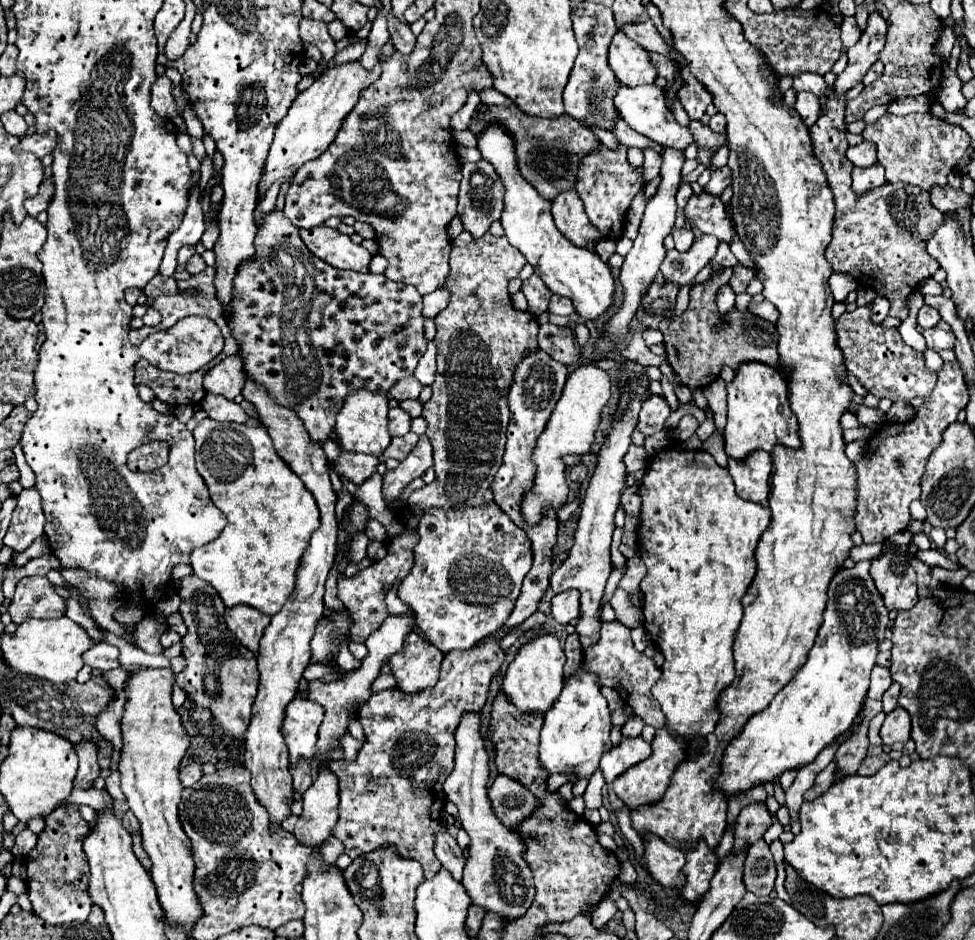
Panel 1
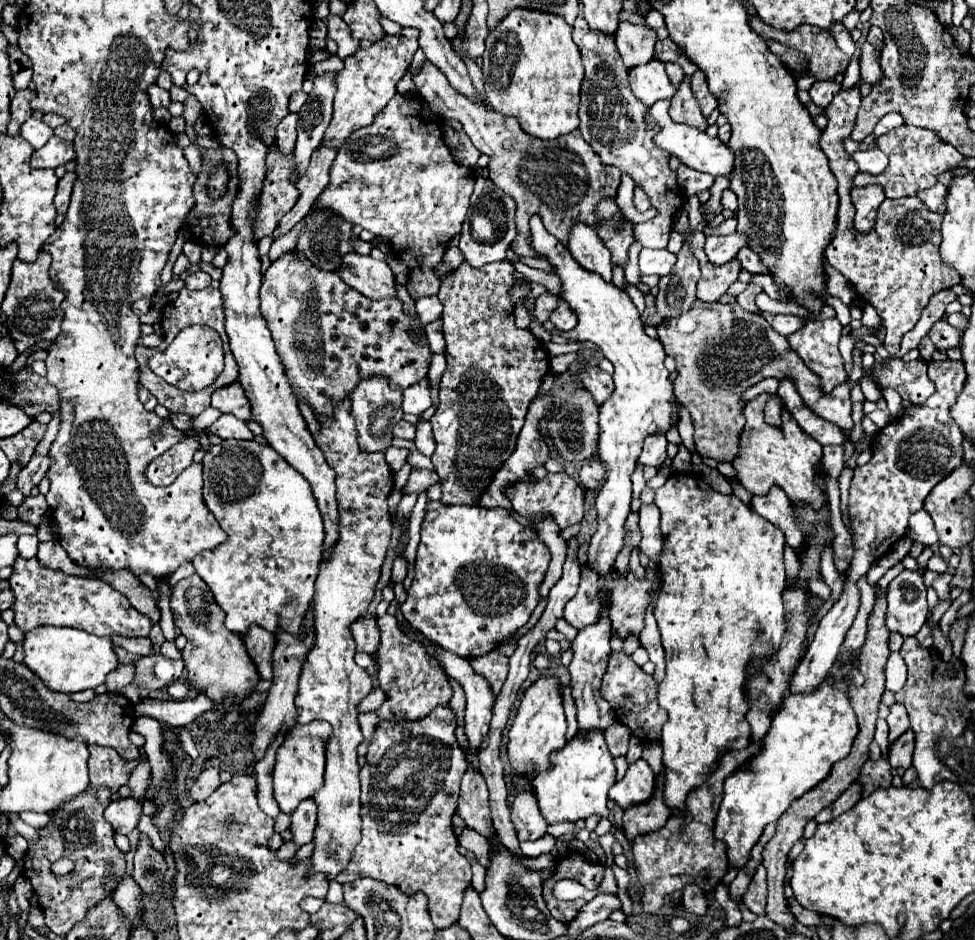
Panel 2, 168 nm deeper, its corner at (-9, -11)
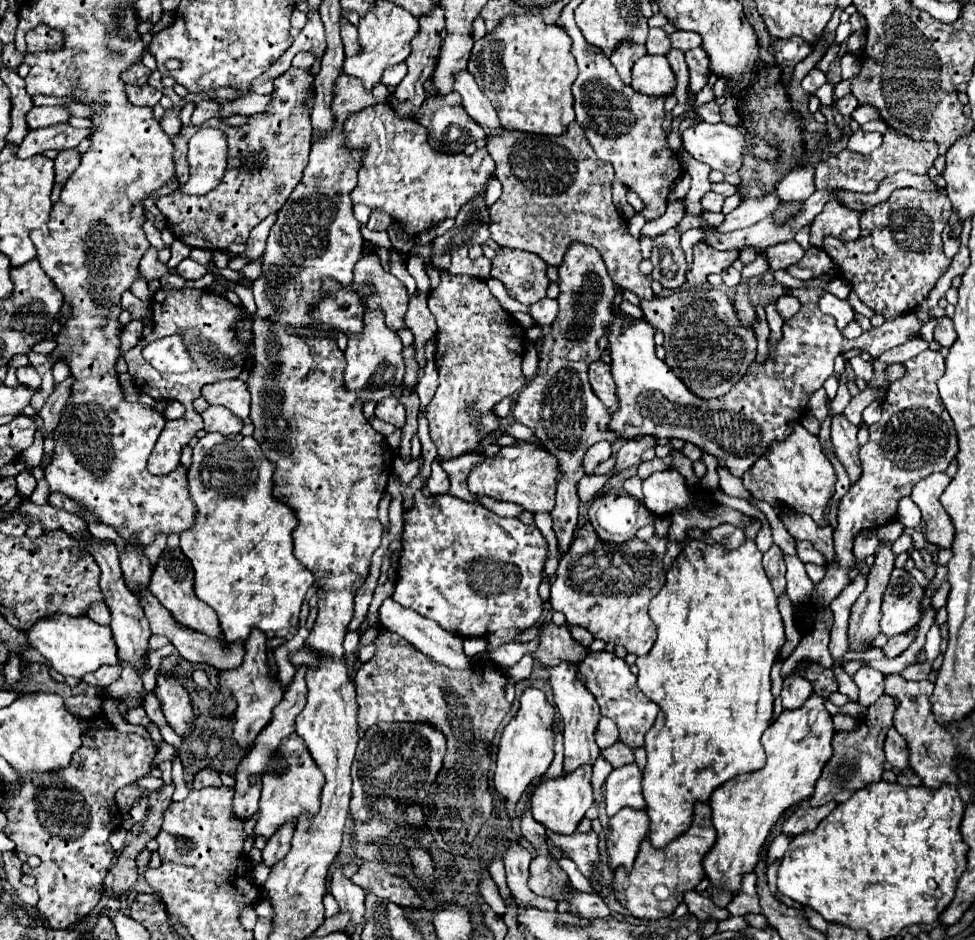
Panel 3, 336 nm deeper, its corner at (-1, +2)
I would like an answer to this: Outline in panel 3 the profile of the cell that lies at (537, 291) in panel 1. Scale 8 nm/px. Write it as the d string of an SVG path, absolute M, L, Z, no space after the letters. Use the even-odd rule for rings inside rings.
M500 248L496 252L492 260L492 278L502 280L502 284L510 288L510 296L526 306L546 298L550 284L542 258L532 252L510 248Z

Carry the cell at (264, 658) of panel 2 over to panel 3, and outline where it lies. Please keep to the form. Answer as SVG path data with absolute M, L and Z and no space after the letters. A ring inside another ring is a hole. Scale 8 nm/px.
M254 628L254 632L250 632L248 640L244 642L244 662L240 668L234 668L234 670L224 670L220 672L218 676L218 684L220 688L228 688L236 702L238 702L238 708L236 708L236 724L234 724L234 738L238 744L242 744L244 748L246 746L252 746L254 738L258 736L258 732L270 722L272 718L272 710L280 704L282 700L282 690L280 690L280 684L278 680L270 680L268 678L268 652L266 652L266 634L264 632L258 632L258 628Z

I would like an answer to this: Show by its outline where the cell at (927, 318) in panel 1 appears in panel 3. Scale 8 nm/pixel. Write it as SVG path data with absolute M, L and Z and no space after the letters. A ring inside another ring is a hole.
M942 316L936 320L936 328L934 328L934 340L940 342L942 346L952 346L954 340L956 340L956 330L954 330L954 324L952 324L952 318L948 316Z

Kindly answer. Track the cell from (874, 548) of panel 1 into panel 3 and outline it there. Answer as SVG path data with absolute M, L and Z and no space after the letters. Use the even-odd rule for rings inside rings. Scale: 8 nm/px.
M798 542L796 550L798 550L798 558L802 562L812 562L812 564L820 564L820 566L826 564L826 558L822 558L822 552L818 552L810 542Z

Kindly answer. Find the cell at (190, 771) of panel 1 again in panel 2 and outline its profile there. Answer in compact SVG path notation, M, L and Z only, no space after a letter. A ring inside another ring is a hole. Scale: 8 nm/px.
M214 767L204 769L204 771L200 773L200 777L194 781L194 785L192 785L192 789L190 789L190 795L192 795L194 801L202 801L202 799L210 797L210 795L222 785L218 773L220 773L220 769L214 769Z

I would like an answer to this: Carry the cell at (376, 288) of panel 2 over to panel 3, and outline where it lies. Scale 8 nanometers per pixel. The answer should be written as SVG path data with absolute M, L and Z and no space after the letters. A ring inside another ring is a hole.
M366 252L354 268L354 280L350 290L368 286L372 292L366 296L368 308L378 308L384 312L384 322L390 330L404 328L404 314L408 310L408 294L404 284L382 268L380 256L376 252Z

